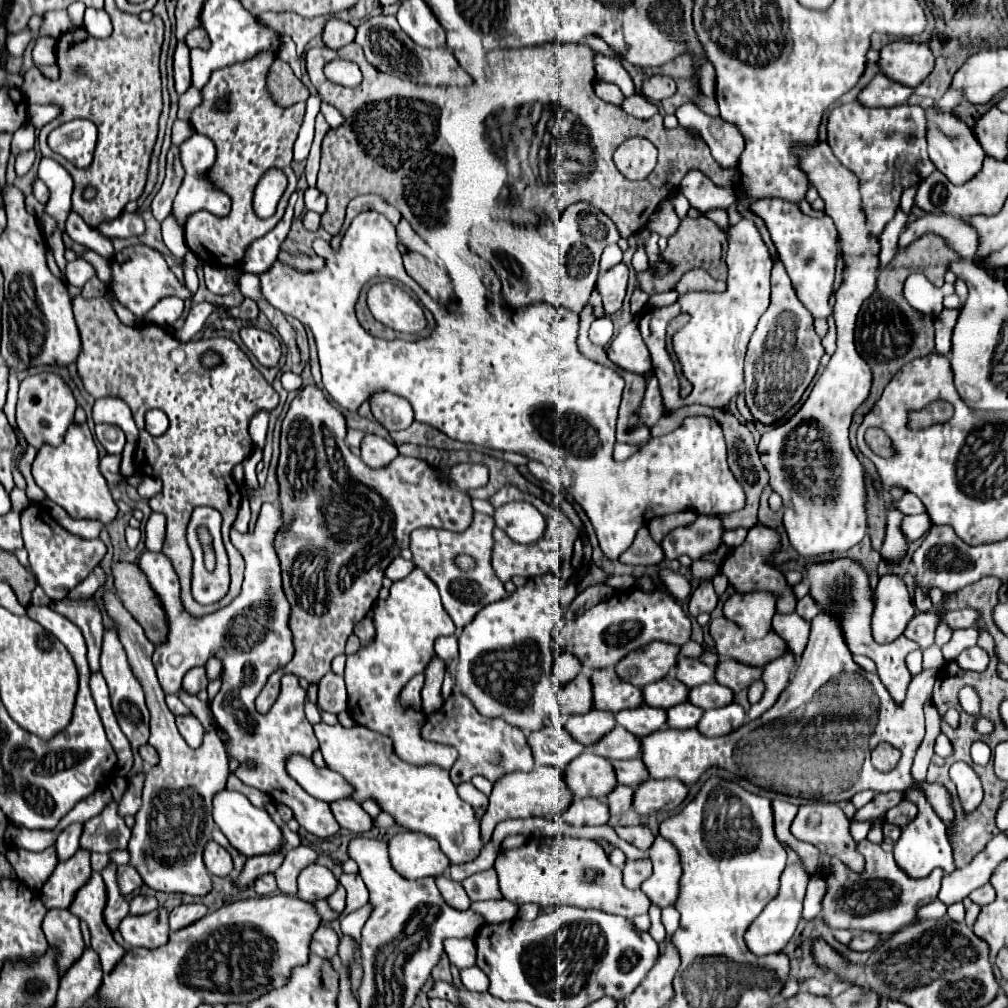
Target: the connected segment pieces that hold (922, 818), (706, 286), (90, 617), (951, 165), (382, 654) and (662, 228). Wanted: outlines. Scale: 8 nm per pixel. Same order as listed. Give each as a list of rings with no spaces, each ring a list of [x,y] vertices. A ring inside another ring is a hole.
[[[927,800],[909,801],[917,805],[918,814],[902,830],[900,840],[894,844],[894,860],[896,860],[896,864],[906,872],[906,876],[914,876],[914,880],[922,878],[922,876],[928,876],[936,866],[942,868],[946,874],[950,874],[954,870],[954,862],[952,862],[952,848],[950,848],[948,838],[946,838],[946,826],[942,824],[942,820],[938,818],[938,814],[934,812],[934,808]]]
[[[690,270],[686,272],[686,276],[682,276],[676,284],[676,292],[678,294],[686,294],[686,292],[692,292],[692,290],[710,290],[710,292],[724,292],[726,288],[726,282],[720,282],[716,278],[710,278],[706,270]]]
[[[60,600],[60,602],[52,602],[50,604],[52,610],[68,616],[74,624],[80,626],[84,638],[86,638],[86,646],[88,646],[88,664],[92,672],[100,672],[100,652],[102,652],[102,616],[100,610],[96,608],[96,604],[92,600],[84,600],[84,602],[70,602],[70,600]]]
[[[934,106],[926,110],[926,138],[928,138],[928,154],[936,168],[954,184],[968,182],[980,168],[986,158],[982,146],[974,138],[972,130],[954,114],[954,112],[938,112]]]
[[[414,568],[406,578],[392,584],[386,600],[378,600],[374,604],[374,626],[374,640],[346,660],[344,682],[348,690],[348,714],[356,724],[388,734],[396,740],[394,750],[402,760],[410,764],[434,762],[436,766],[450,770],[458,758],[458,752],[454,752],[450,744],[422,740],[422,724],[426,720],[424,714],[400,702],[400,694],[410,678],[424,672],[436,656],[434,640],[456,632],[454,622],[442,608],[438,588],[420,568]]]
[[[660,208],[658,212],[654,212],[650,218],[650,230],[658,232],[660,236],[674,234],[678,230],[680,220],[678,220],[678,216],[672,216],[672,214],[674,214],[674,210],[670,210],[670,208]]]

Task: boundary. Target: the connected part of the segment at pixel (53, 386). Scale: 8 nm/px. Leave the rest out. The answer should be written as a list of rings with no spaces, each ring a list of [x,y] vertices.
[[[40,372],[34,376],[28,376],[20,382],[18,392],[18,406],[16,406],[16,424],[24,432],[26,442],[36,450],[42,444],[58,446],[64,440],[64,432],[68,432],[70,424],[74,422],[76,412],[76,400],[72,396],[72,390],[64,384],[64,380],[56,374]]]

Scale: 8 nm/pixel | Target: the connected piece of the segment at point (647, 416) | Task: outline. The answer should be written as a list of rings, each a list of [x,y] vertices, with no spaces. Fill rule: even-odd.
[[[648,372],[648,374],[644,374],[644,378],[646,378],[646,390],[644,390],[642,404],[638,408],[638,420],[640,420],[640,424],[652,428],[664,414],[664,406],[662,406],[662,396],[658,390],[656,376],[652,372]]]

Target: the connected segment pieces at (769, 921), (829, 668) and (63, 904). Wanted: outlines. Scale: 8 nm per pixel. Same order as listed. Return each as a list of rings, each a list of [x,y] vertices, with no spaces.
[[[800,862],[794,864],[794,866],[788,866],[782,872],[780,890],[778,890],[776,898],[772,898],[768,902],[764,912],[760,912],[760,916],[746,930],[744,940],[746,940],[746,946],[750,946],[750,952],[754,952],[756,956],[766,956],[766,954],[774,954],[774,952],[784,950],[784,946],[790,942],[790,938],[792,938],[792,934],[794,934],[794,930],[796,930],[796,926],[800,922],[806,884],[808,884],[808,874],[804,872],[804,866]]]
[[[820,612],[812,620],[812,630],[810,630],[810,640],[808,646],[802,654],[802,660],[794,672],[794,710],[798,706],[804,706],[812,700],[812,694],[818,692],[830,678],[838,674],[864,674],[858,664],[854,664],[850,650],[846,648],[846,642],[842,638],[842,632],[838,628],[838,622],[834,616],[826,616],[826,612]]]
[[[78,852],[56,866],[44,888],[40,890],[40,898],[46,908],[68,908],[74,900],[76,892],[88,882],[90,878],[90,852]]]

